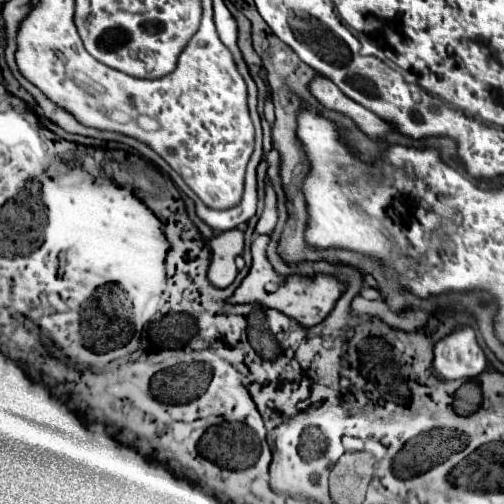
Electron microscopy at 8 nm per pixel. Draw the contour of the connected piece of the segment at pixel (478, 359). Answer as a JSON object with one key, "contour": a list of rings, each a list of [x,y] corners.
{"contour":[[[462,326],[458,330],[452,330],[448,336],[440,338],[434,344],[434,370],[444,380],[456,380],[456,378],[474,378],[480,372],[486,370],[486,356],[484,350],[478,346],[476,332],[470,326]]]}

